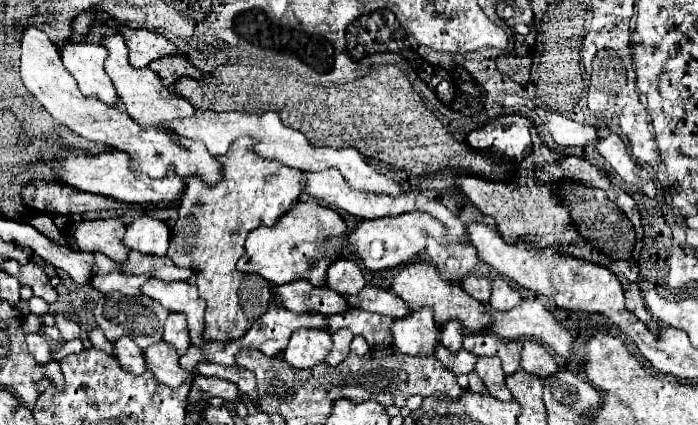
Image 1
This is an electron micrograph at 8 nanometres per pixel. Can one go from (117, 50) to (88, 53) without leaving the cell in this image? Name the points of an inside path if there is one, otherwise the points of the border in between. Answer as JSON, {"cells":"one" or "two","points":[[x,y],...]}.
{"cells":"two","points":[[103,45],[108,51],[108,57],[104,62],[104,66],[120,95],[120,105]]}

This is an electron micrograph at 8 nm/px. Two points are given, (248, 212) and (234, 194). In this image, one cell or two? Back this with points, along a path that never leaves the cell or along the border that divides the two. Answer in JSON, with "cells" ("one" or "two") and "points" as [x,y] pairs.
{"cells":"one","points":[[237,212]]}

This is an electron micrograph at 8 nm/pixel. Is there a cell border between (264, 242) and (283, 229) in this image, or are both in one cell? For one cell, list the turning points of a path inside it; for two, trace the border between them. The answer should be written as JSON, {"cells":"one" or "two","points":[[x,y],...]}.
{"cells":"one","points":[[275,241]]}

